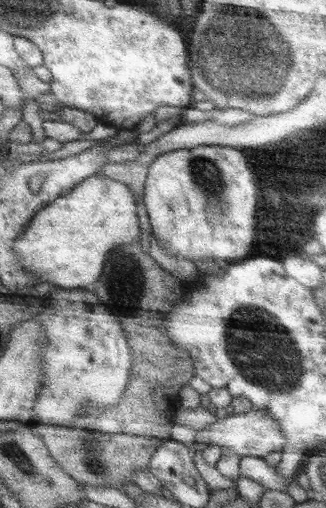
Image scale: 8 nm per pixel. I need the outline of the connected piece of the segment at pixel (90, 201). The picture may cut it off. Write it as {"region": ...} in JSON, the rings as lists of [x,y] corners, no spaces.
{"region":[[[95,174],[73,191],[64,193],[51,206],[41,210],[38,218],[28,225],[28,229],[18,239],[16,250],[26,268],[42,282],[54,283],[62,288],[93,288],[106,273],[109,255],[118,247],[135,243],[143,237],[137,204],[134,191],[130,185],[122,182],[122,178],[118,181],[117,178],[111,179],[109,175],[105,177]]]}

